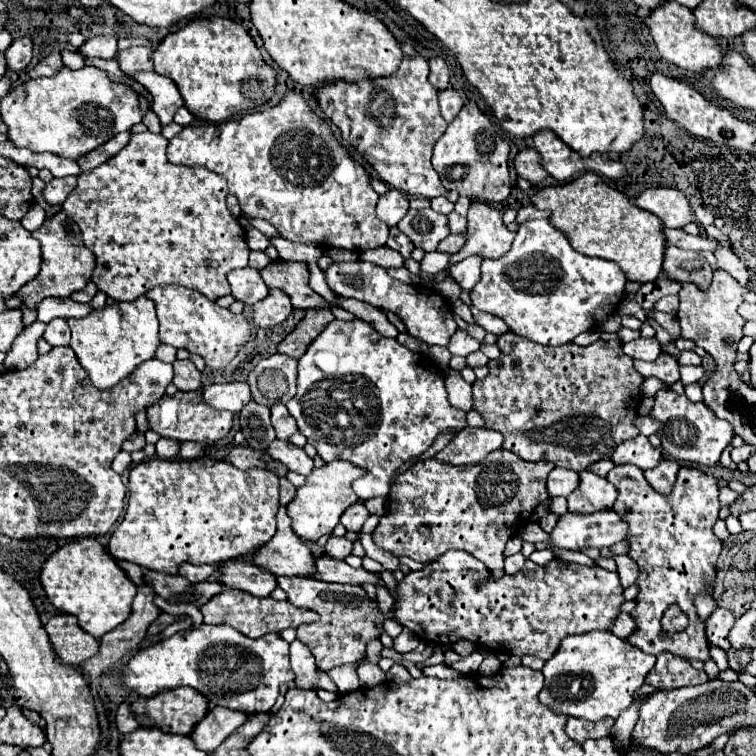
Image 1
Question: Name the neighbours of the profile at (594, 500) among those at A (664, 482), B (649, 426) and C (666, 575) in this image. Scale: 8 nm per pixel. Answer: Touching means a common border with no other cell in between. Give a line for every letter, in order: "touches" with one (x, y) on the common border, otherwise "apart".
A: apart
B: apart
C: touches (614, 488)

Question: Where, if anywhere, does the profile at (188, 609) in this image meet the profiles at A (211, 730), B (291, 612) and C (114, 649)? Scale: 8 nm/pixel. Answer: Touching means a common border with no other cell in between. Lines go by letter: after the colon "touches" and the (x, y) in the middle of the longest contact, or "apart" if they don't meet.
A: apart
B: touches (201, 612)
C: touches (156, 604)

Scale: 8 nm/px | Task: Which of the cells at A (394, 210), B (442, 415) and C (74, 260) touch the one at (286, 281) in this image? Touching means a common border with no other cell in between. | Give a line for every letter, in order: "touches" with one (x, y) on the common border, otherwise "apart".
A: apart
B: touches (344, 319)
C: apart

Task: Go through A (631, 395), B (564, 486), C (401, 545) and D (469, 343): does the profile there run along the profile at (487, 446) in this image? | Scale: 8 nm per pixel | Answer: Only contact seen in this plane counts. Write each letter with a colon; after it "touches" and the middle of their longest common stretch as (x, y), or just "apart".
A: touches (498, 432)
B: apart
C: touches (467, 464)
D: apart

